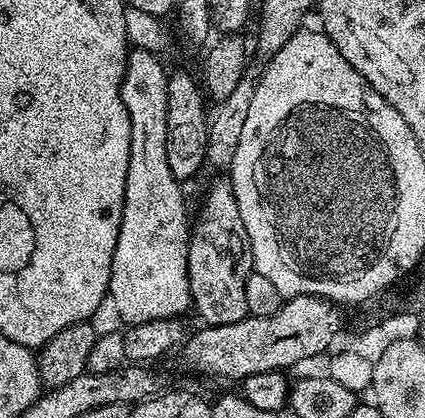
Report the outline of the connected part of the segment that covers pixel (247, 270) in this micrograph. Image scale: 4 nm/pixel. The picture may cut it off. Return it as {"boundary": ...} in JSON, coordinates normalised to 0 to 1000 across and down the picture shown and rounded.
{"boundary":[[[541,431],[506,433],[478,471],[468,522],[456,522],[440,581],[440,696],[480,780],[558,773],[586,756],[579,734],[579,672],[595,651],[591,584],[558,505]]]}

